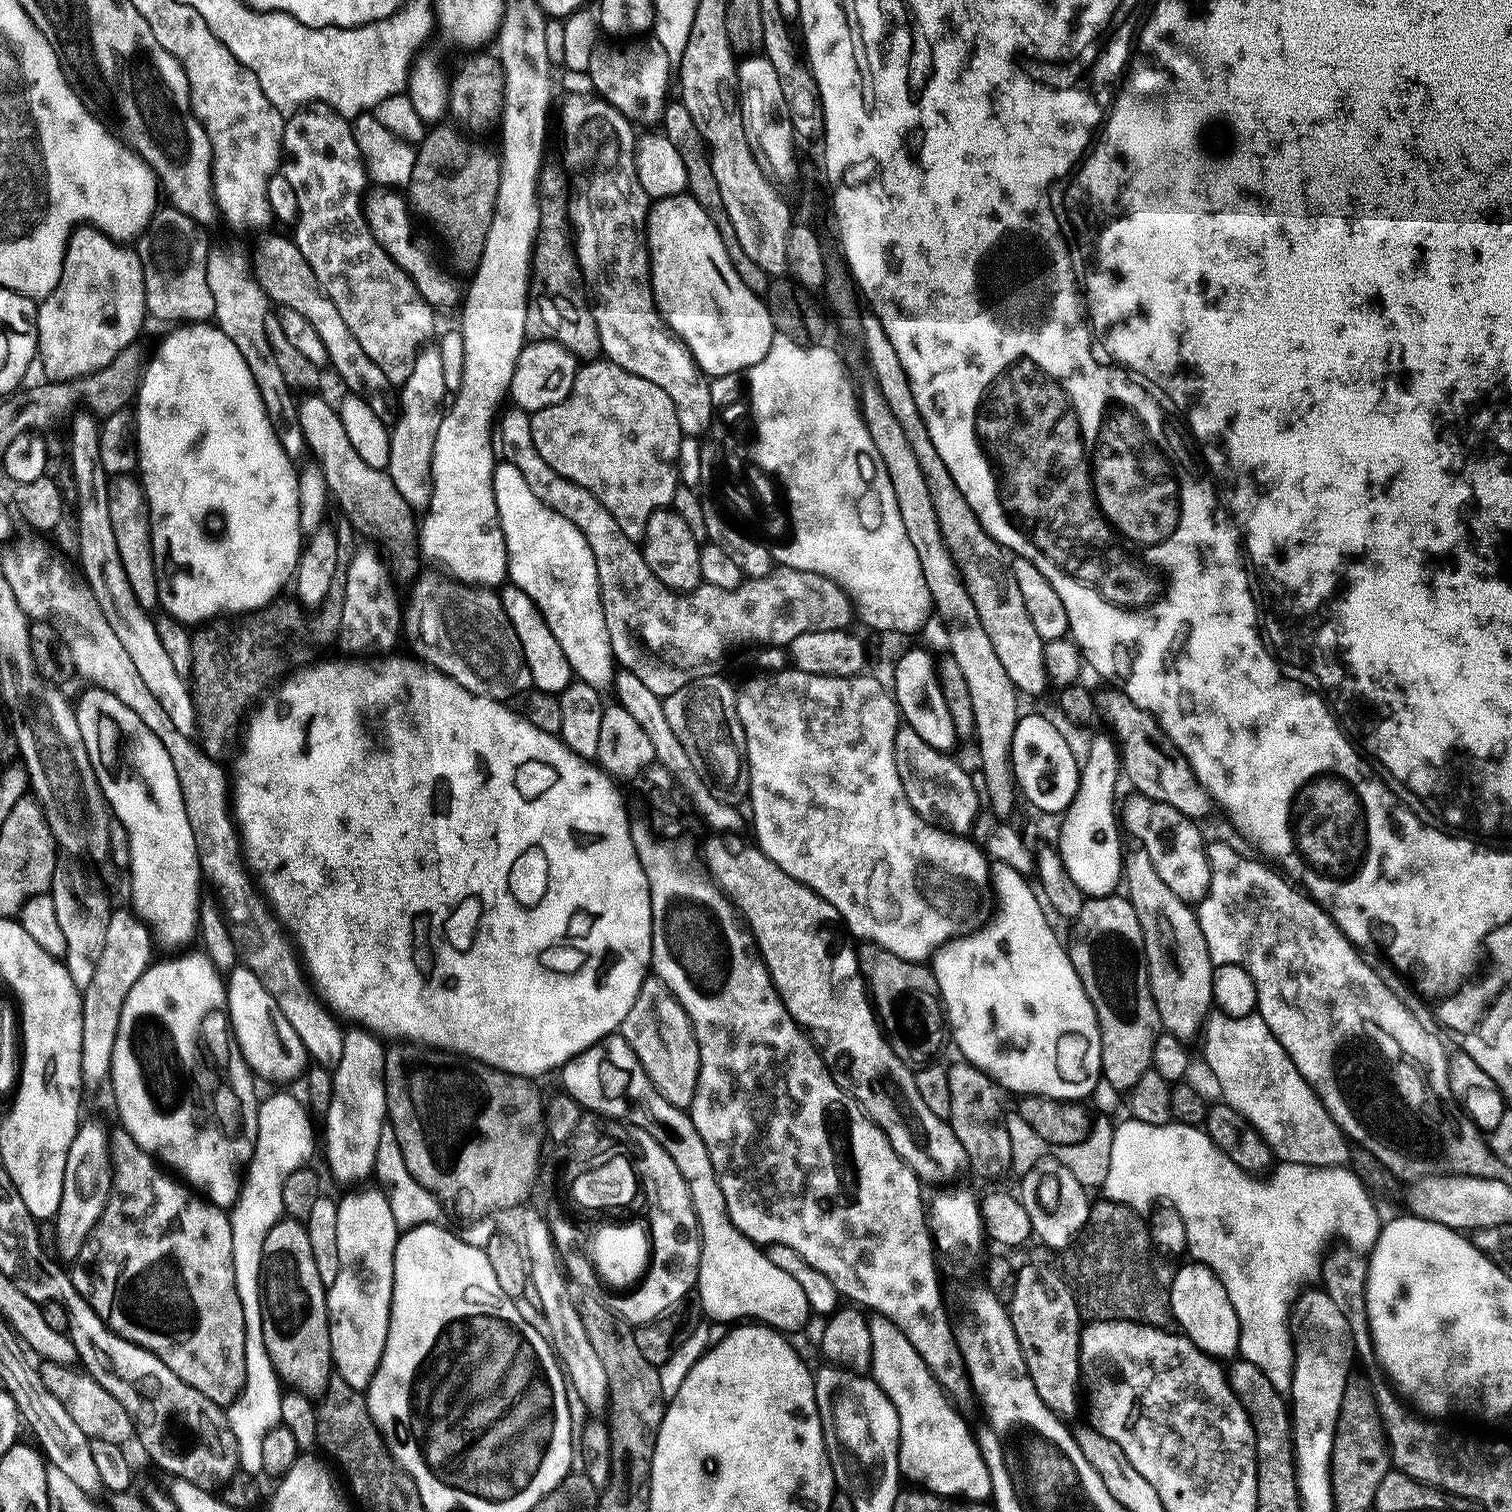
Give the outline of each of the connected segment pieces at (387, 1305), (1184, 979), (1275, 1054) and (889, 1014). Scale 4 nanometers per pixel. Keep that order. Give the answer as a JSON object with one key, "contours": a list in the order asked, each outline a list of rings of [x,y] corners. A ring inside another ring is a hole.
{"contours":[[[[383,1191],[356,1192],[353,1196],[339,1197],[338,1210],[338,1278],[327,1285],[328,1329],[330,1330],[330,1350],[335,1375],[341,1376],[354,1390],[367,1393],[388,1337],[388,1319],[392,1313],[392,1283],[394,1282],[394,1250],[398,1239],[398,1229],[394,1214],[390,1214],[390,1202]]],[[[1135,850],[1123,857],[1122,880],[1128,889],[1126,895],[1132,901],[1134,914],[1138,914],[1138,922],[1142,926],[1142,938],[1146,950],[1146,962],[1148,963],[1148,981],[1154,1002],[1158,1006],[1160,1026],[1165,1032],[1169,1032],[1174,1038],[1191,1042],[1196,1035],[1201,1035],[1210,1013],[1213,1011],[1212,1002],[1212,969],[1214,962],[1208,953],[1206,938],[1200,929],[1197,913],[1189,905],[1180,900],[1176,894],[1164,882],[1158,878],[1158,872],[1154,870],[1154,864],[1150,862],[1148,855],[1142,850]]],[[[1223,1014],[1213,1015],[1207,1023],[1206,1036],[1207,1032],[1204,1060],[1208,1063],[1221,1094],[1224,1095],[1221,1096],[1223,1103],[1245,1116],[1256,1127],[1258,1135],[1272,1149],[1273,1157],[1289,1164],[1308,1164],[1311,1168],[1334,1168],[1349,1163],[1347,1161],[1349,1141],[1326,1110],[1324,1103],[1317,1098],[1316,1092],[1302,1078],[1302,1074],[1296,1069],[1294,1062],[1278,1042],[1278,1038],[1274,1038],[1270,1026],[1266,1026],[1266,1022],[1259,1014],[1242,1018]]],[[[861,943],[858,948],[858,959],[860,961],[860,974],[863,983],[866,985],[872,1007],[876,1013],[876,1018],[880,1022],[881,1028],[885,1033],[891,1034],[890,1043],[894,1054],[898,1056],[903,1064],[915,1070],[922,1068],[926,1064],[931,1064],[937,1059],[936,1056],[940,1052],[940,1024],[942,1028],[942,1020],[936,1016],[924,1016],[921,1020],[904,1020],[911,1014],[912,1008],[921,1008],[922,1011],[928,1012],[932,1008],[931,996],[934,996],[934,977],[931,971],[926,970],[923,963],[907,960],[906,958],[898,958],[898,954],[894,954],[890,950],[886,950],[877,944]],[[896,1016],[900,1020],[904,1020],[896,1028]]]]}

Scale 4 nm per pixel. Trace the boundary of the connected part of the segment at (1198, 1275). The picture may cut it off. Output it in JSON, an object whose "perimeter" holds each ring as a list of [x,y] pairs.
{"perimeter":[[[1199,1262],[1177,1267],[1172,1277],[1172,1320],[1180,1323],[1179,1331],[1213,1358],[1232,1358],[1240,1347],[1240,1323],[1234,1306],[1220,1279]]]}

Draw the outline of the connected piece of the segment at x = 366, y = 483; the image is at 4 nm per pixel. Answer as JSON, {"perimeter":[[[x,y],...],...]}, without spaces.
{"perimeter":[[[318,394],[307,395],[299,401],[298,423],[305,445],[311,449],[313,447],[320,458],[318,465],[325,475],[328,491],[340,503],[341,510],[353,520],[353,525],[361,524],[364,528],[373,528],[388,536],[392,543],[392,552],[396,555],[397,566],[404,572],[410,571],[416,562],[416,556],[418,557],[418,520],[412,517],[415,516],[414,510],[406,502],[406,498],[398,494],[398,486],[394,486],[387,471],[370,466],[362,460],[346,436],[339,411],[327,405]]]}

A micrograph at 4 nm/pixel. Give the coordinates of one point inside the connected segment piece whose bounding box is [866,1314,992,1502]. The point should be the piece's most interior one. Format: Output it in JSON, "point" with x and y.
{"point":[937,1451]}

